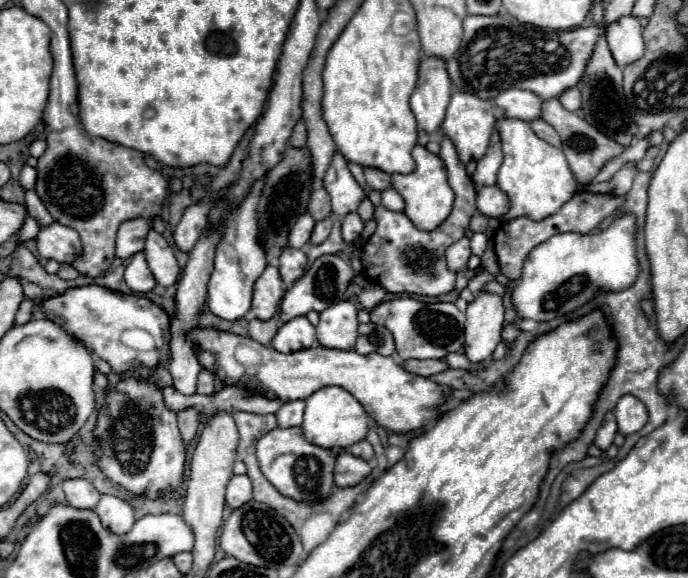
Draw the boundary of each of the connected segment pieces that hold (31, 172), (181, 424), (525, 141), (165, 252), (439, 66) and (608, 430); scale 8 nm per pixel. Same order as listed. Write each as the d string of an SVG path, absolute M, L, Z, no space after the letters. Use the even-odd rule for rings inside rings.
M24 166L20 172L20 184L24 190L32 190L36 182L36 170L32 166Z
M184 408L178 412L178 428L186 444L196 436L198 424L200 424L200 412L196 412L196 408Z
M498 118L494 128L500 132L500 142L502 142L502 152L504 152L504 162L498 170L498 186L508 194L510 198L510 210L504 216L504 220L514 220L518 216L528 216L532 220L542 220L546 216L556 214L576 192L576 178L568 168L568 162L564 158L564 152L556 146L550 146L548 142L540 140L532 128L530 122L524 120L512 120L512 118Z
M150 230L146 238L146 248L144 248L148 266L160 286L172 286L176 284L180 276L180 266L176 262L176 256L170 248L170 244L164 240L162 234Z
M436 56L422 58L418 68L418 84L410 98L410 108L424 132L432 134L440 128L452 94L450 88L452 82L446 72L446 62Z
M606 412L602 424L600 424L600 432L596 432L596 438L594 438L594 444L600 448L600 450L606 450L612 440L614 440L614 434L616 434L616 420L614 420L614 412Z

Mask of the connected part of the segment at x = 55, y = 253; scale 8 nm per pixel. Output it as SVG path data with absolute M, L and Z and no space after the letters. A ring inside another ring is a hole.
M58 222L42 228L36 242L40 256L56 262L72 264L72 260L76 260L76 256L82 252L80 234L74 228L68 228Z

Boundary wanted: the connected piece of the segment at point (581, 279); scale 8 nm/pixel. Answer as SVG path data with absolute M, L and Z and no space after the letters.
M626 212L618 216L606 230L592 234L556 234L538 244L524 262L522 280L512 290L512 302L520 318L554 320L588 304L598 290L620 292L630 288L636 282L638 272L636 216Z

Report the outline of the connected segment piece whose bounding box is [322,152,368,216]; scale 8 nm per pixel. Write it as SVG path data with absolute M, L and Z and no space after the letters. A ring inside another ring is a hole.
M340 152L334 154L334 160L324 176L322 186L328 190L332 198L332 214L336 216L346 216L348 212L356 212L360 200L368 196L368 192L350 174L348 162Z

